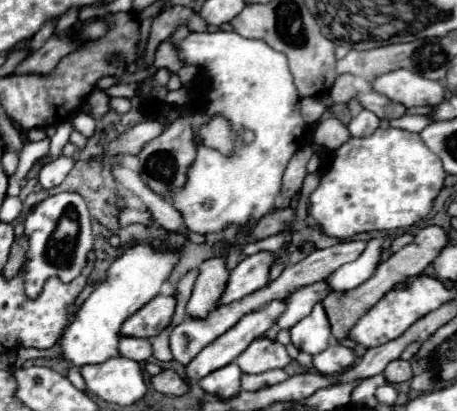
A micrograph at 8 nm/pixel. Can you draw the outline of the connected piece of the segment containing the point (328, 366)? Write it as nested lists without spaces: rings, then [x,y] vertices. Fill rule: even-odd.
[[[331,345],[319,355],[313,355],[313,367],[319,369],[323,375],[333,375],[333,373],[343,373],[349,369],[355,361],[355,355],[351,349],[341,347],[341,345]]]

